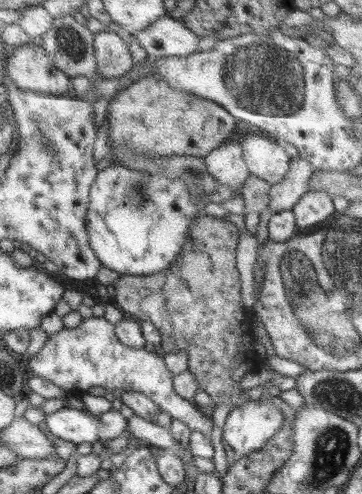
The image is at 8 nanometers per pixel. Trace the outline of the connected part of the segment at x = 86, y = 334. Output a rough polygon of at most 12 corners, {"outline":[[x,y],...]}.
{"outline":[[103,317],[63,328],[25,361],[72,394],[146,395],[209,437],[214,423],[174,390],[163,357],[131,349]]}

